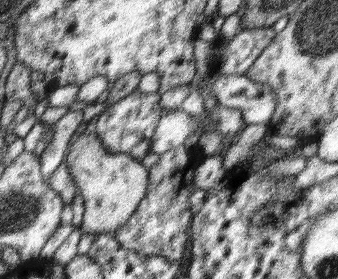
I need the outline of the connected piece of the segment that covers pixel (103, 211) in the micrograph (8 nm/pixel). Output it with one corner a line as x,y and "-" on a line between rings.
85,130
73,144
65,158
69,175
77,188
76,195
84,200
80,230
91,233
114,233
135,212
147,194
149,170
127,154
111,154
97,140
96,131

